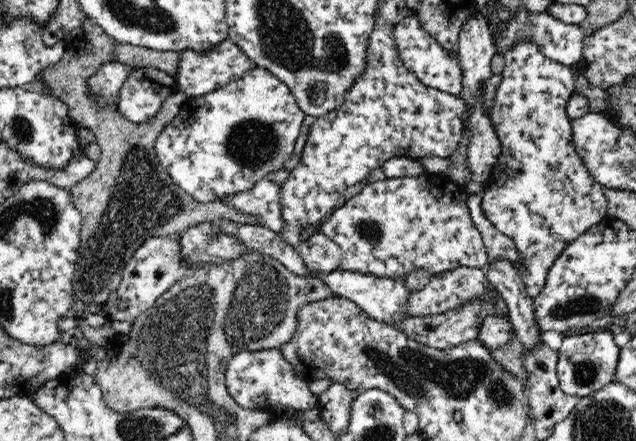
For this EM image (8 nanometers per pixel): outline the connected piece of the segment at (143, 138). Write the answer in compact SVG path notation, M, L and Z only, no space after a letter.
M93 20L85 22L82 31L82 39L72 41L66 47L62 59L53 66L43 69L38 76L49 87L49 91L68 106L68 116L81 127L94 132L95 141L101 152L101 157L96 162L94 171L68 189L74 207L78 208L83 217L77 270L72 282L75 299L79 302L81 308L88 304L101 305L106 301L106 297L120 285L123 269L128 260L148 238L178 234L192 225L214 220L230 220L234 223L265 226L261 223L259 217L254 217L249 213L242 213L239 209L230 205L227 200L206 202L205 204L194 200L192 196L174 183L170 174L162 167L158 154L156 154L155 141L160 135L162 127L172 121L187 98L187 95L184 95L180 89L170 93L162 101L162 107L156 111L156 115L150 117L144 123L134 123L126 119L119 112L118 105L114 103L108 103L108 105L99 105L97 103L97 99L95 99L95 95L93 95L93 91L89 86L89 79L102 64L117 60L115 45L119 44L119 42L112 38L111 35L108 35Z

